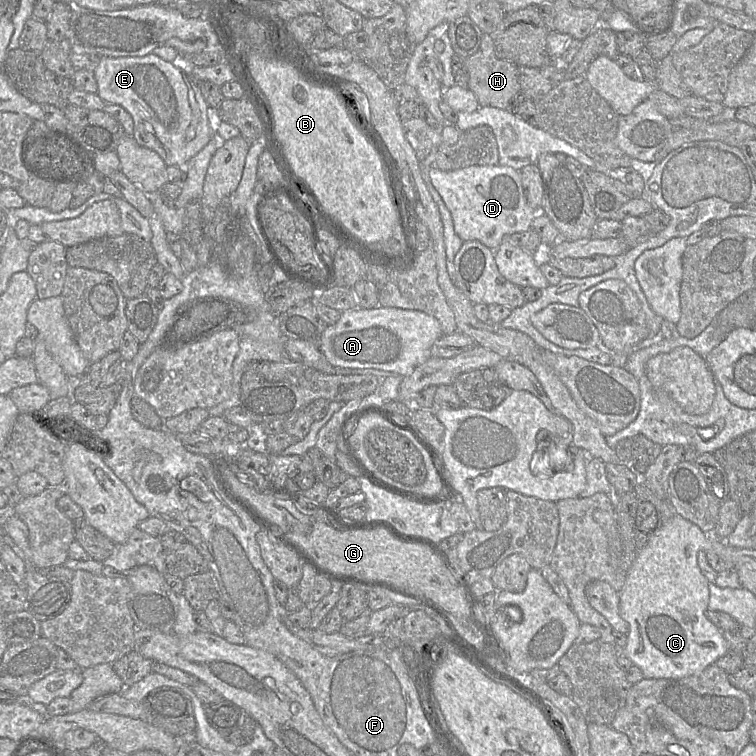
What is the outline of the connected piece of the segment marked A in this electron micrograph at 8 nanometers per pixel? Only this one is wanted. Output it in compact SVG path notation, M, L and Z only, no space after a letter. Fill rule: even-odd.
M359 307L342 311L339 320L325 328L319 350L335 368L376 369L404 377L432 357L431 348L443 335L439 321L422 311Z

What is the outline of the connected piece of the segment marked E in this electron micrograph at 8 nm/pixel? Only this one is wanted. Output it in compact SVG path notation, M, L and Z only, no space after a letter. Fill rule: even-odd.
M153 53L141 57L101 57L94 70L97 94L104 103L123 107L134 123L133 137L143 147L155 151L166 166L184 166L214 138L214 110L203 98L198 83L171 62Z

